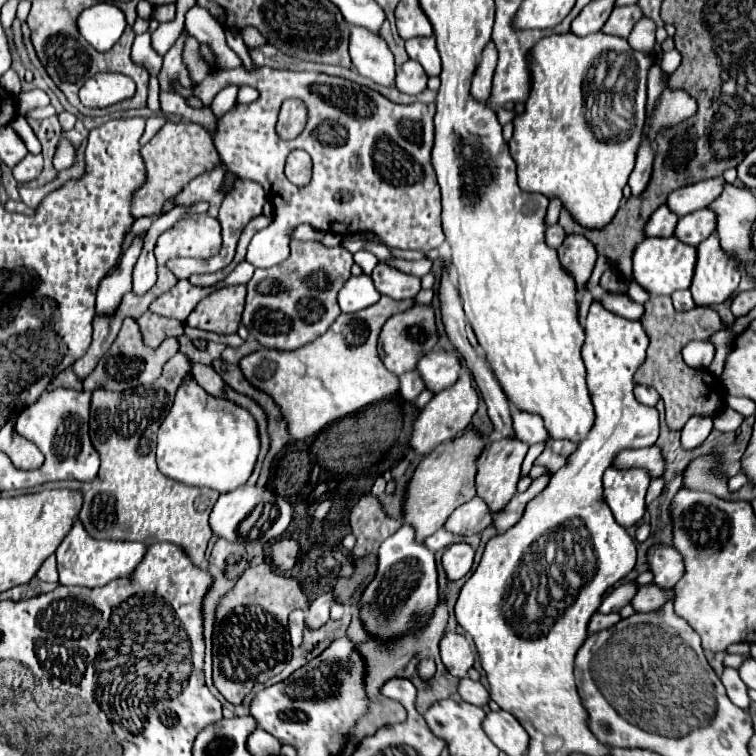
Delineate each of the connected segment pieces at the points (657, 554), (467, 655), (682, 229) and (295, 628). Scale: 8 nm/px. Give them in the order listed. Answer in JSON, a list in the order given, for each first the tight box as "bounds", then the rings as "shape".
[{"bounds":[649,546,683,588],"shape":[[[653,546],[649,550],[649,570],[655,574],[655,584],[659,588],[673,588],[677,580],[683,576],[683,558],[673,546]]]},{"bounds":[441,632,477,678],"shape":[[[447,632],[441,640],[441,658],[453,676],[465,678],[467,672],[477,662],[477,652],[475,652],[473,640],[463,634]]]},{"bounds":[675,208,717,246],"shape":[[[711,208],[695,210],[687,216],[683,216],[677,224],[675,236],[689,246],[699,246],[705,238],[709,238],[717,228],[717,214],[713,214]]]},{"bounds":[289,610,305,648],"shape":[[[295,610],[289,616],[289,632],[291,632],[291,642],[295,648],[301,646],[303,642],[303,632],[305,632],[305,612]]]}]

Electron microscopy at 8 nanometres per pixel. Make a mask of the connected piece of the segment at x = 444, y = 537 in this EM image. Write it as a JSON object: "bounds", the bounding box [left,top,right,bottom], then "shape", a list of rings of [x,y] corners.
{"bounds":[425,528,455,552],"shape":[[[443,528],[441,532],[431,534],[431,536],[425,540],[425,546],[427,546],[431,552],[437,552],[437,550],[443,550],[443,548],[447,548],[449,544],[453,544],[453,540],[455,540],[455,536]]]}

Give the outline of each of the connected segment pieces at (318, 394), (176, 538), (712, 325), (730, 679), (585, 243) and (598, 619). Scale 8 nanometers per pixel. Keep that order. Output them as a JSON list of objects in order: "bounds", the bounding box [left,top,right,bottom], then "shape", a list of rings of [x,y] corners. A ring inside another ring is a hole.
[{"bounds":[239,296,415,440],"shape":[[[381,296],[381,300],[361,312],[341,314],[329,330],[317,340],[293,352],[261,348],[245,356],[239,364],[245,378],[259,390],[267,392],[283,410],[293,440],[317,436],[325,426],[335,420],[397,394],[399,376],[385,370],[379,354],[377,340],[381,326],[397,312],[411,308],[415,300],[397,302]]]},{"bounds":[59,354,267,568],"shape":[[[185,354],[173,356],[177,360],[169,360],[161,378],[149,386],[137,386],[125,392],[111,390],[95,390],[91,398],[91,442],[101,454],[101,468],[95,480],[87,482],[61,482],[59,488],[75,488],[83,492],[83,508],[79,514],[81,524],[87,534],[97,540],[131,540],[131,542],[171,542],[183,546],[191,560],[199,568],[207,568],[209,562],[205,558],[207,544],[213,536],[209,526],[209,510],[213,502],[217,502],[219,492],[211,488],[185,486],[177,480],[163,476],[155,464],[155,440],[161,422],[167,416],[167,408],[171,408],[177,386],[185,372],[193,374],[197,384],[203,386],[213,396],[223,396],[239,406],[247,408],[259,424],[259,432],[267,428],[267,414],[257,406],[251,398],[237,394],[229,386],[225,386],[223,378],[213,370],[213,366],[205,366],[201,362],[191,364]]]},{"bounds":[635,298,727,430],"shape":[[[651,298],[645,304],[645,314],[641,324],[649,336],[649,360],[645,360],[635,372],[635,384],[655,388],[665,402],[665,420],[671,430],[681,430],[691,416],[715,416],[725,406],[725,388],[719,378],[711,372],[695,370],[687,366],[681,358],[681,350],[691,340],[707,340],[717,332],[725,330],[727,324],[721,322],[713,308],[693,308],[689,312],[675,312],[671,298]]]},{"bounds":[721,668,751,710],"shape":[[[725,668],[721,680],[723,680],[725,688],[727,688],[727,696],[731,698],[731,702],[737,704],[739,708],[747,710],[751,706],[751,698],[749,698],[749,688],[745,686],[745,682],[739,676],[739,670]]]},{"bounds":[557,234,597,292],"shape":[[[569,234],[565,238],[565,242],[561,244],[561,248],[557,248],[559,252],[559,260],[565,266],[565,270],[569,270],[577,282],[579,292],[583,290],[585,282],[589,280],[593,268],[595,268],[595,260],[597,260],[597,250],[593,248],[593,244],[581,236],[581,234]]]},{"bounds":[589,612,619,632],"shape":[[[597,612],[593,618],[591,618],[591,624],[589,624],[589,632],[599,632],[603,628],[611,628],[613,624],[617,624],[619,620],[619,614],[601,614]]]}]

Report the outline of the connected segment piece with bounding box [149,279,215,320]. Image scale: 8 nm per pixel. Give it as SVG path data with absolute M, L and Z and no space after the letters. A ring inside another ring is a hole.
M182 279L165 294L161 294L157 300L151 302L149 310L153 314L165 316L165 318L175 318L175 320L187 320L191 310L197 306L201 298L211 294L215 288L213 286L193 286L187 279Z

